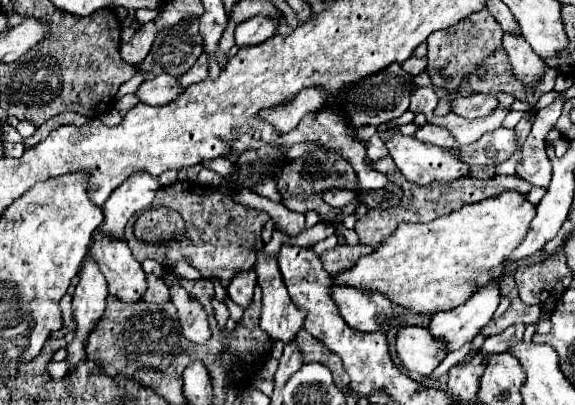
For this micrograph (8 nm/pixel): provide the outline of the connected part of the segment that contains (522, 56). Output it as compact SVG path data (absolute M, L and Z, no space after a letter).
M504 31L502 47L510 55L510 63L512 63L512 69L516 73L516 77L526 87L532 89L534 83L538 83L542 79L542 73L546 73L544 61L538 59L538 55L534 55L532 47L520 35L510 35L510 33Z

